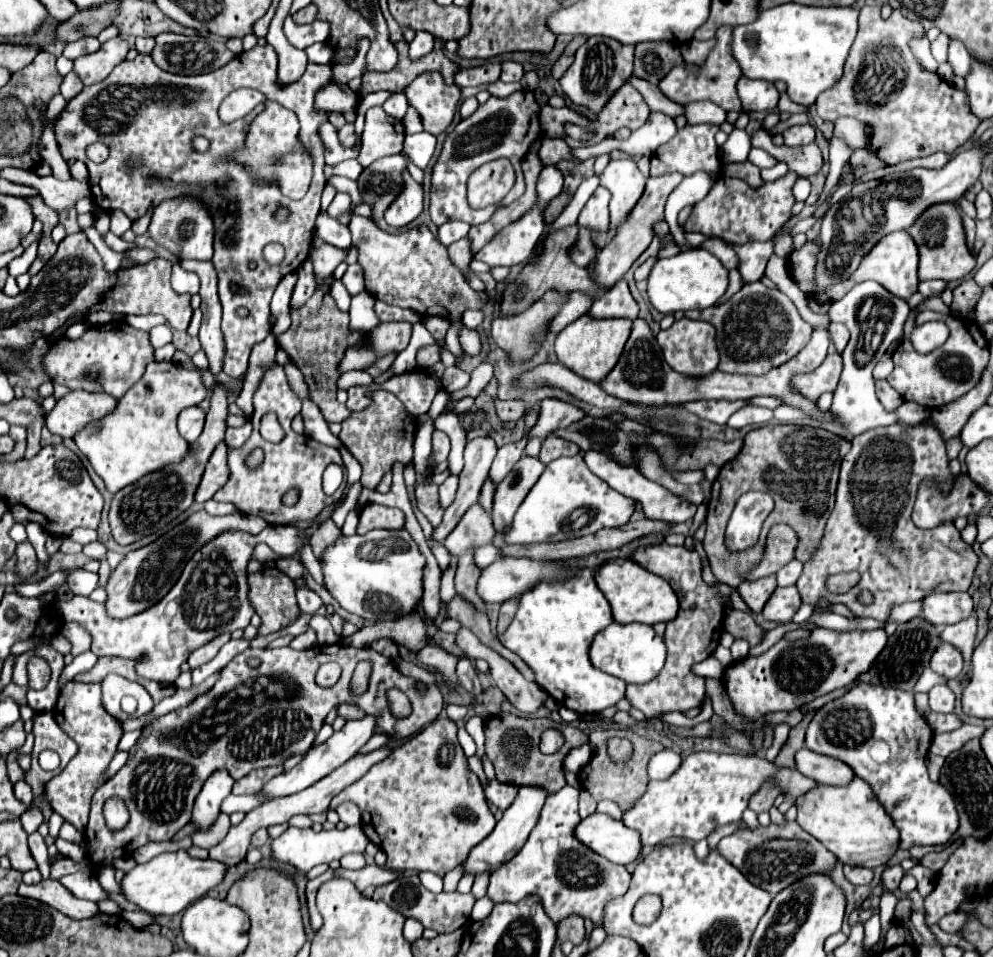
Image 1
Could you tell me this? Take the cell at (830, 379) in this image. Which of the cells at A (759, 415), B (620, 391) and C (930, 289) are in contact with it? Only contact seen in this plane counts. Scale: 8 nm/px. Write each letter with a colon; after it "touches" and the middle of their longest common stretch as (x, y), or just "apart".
A: apart
B: touches (805, 373)
C: apart

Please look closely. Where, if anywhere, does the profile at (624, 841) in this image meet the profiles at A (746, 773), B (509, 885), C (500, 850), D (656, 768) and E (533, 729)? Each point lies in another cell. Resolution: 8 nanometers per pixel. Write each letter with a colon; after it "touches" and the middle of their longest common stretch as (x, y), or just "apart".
A: touches (638, 832)
B: touches (594, 850)
C: apart
D: apart
E: apart

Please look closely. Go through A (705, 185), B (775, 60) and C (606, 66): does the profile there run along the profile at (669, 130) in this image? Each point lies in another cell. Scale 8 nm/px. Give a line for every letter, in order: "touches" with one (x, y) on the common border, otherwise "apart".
A: apart
B: apart
C: apart

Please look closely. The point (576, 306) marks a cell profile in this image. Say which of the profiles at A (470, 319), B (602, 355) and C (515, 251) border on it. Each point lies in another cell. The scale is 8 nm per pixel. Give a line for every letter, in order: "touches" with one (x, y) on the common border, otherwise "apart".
A: apart
B: touches (571, 322)
C: apart

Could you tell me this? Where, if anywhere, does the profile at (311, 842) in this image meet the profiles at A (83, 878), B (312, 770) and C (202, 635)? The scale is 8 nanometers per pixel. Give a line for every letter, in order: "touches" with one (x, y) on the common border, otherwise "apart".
A: apart
B: apart
C: apart

